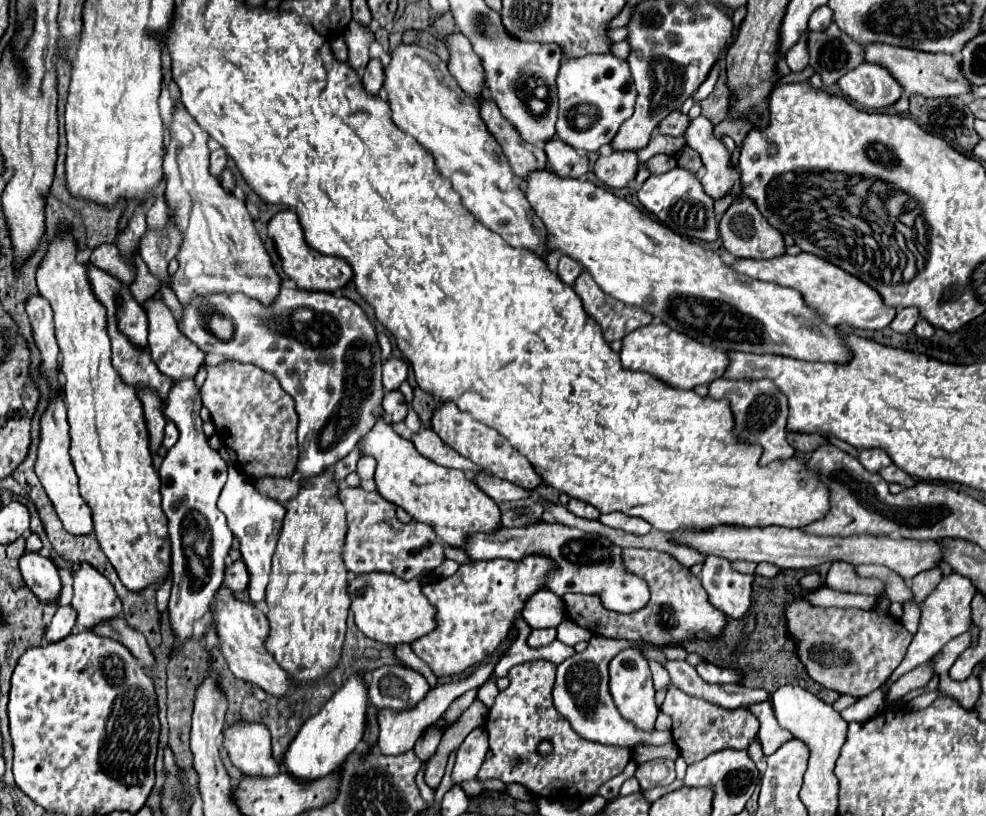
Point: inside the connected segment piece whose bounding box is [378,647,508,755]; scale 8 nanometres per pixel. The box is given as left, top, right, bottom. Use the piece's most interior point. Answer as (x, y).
(399, 730)

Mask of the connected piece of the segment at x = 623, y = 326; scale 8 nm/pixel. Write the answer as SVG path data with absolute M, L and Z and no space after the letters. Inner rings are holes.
M584 271L576 279L574 291L582 299L584 311L590 317L594 317L596 323L602 327L604 339L608 343L612 343L616 339L624 339L630 331L644 327L652 321L652 315L648 315L640 307L624 305L624 303L612 299L610 295L606 295L604 291L600 291L598 283L592 279L592 275L588 271Z

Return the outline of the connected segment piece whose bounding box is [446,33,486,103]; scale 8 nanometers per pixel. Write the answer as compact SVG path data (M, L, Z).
M456 33L452 39L446 39L446 47L450 51L450 63L448 69L452 77L458 81L460 89L466 91L470 97L476 99L476 103L486 95L484 87L484 67L480 57L472 51L472 43L462 35Z

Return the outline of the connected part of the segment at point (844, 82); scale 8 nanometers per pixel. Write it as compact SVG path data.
M862 63L838 81L842 93L866 109L882 109L894 105L904 89L888 73L888 69L876 63Z

